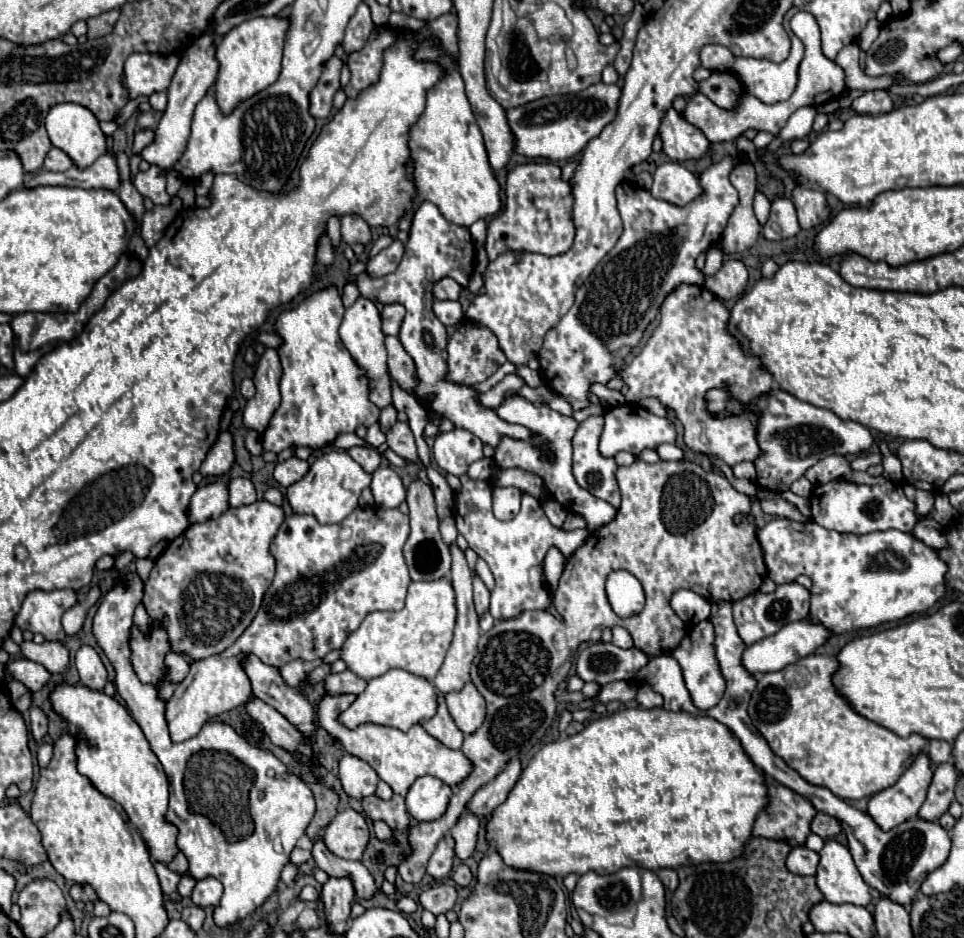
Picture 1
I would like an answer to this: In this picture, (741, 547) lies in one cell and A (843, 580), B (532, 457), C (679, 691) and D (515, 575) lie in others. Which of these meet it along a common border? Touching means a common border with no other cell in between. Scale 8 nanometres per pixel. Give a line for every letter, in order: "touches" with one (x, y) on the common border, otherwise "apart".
A: touches (761, 553)
B: touches (607, 523)
C: touches (657, 656)
D: touches (521, 613)

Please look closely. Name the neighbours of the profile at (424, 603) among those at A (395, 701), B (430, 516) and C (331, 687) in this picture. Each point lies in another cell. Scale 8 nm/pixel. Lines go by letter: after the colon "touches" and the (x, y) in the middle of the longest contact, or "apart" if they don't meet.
A: touches (403, 670)
B: touches (429, 580)
C: touches (357, 674)

